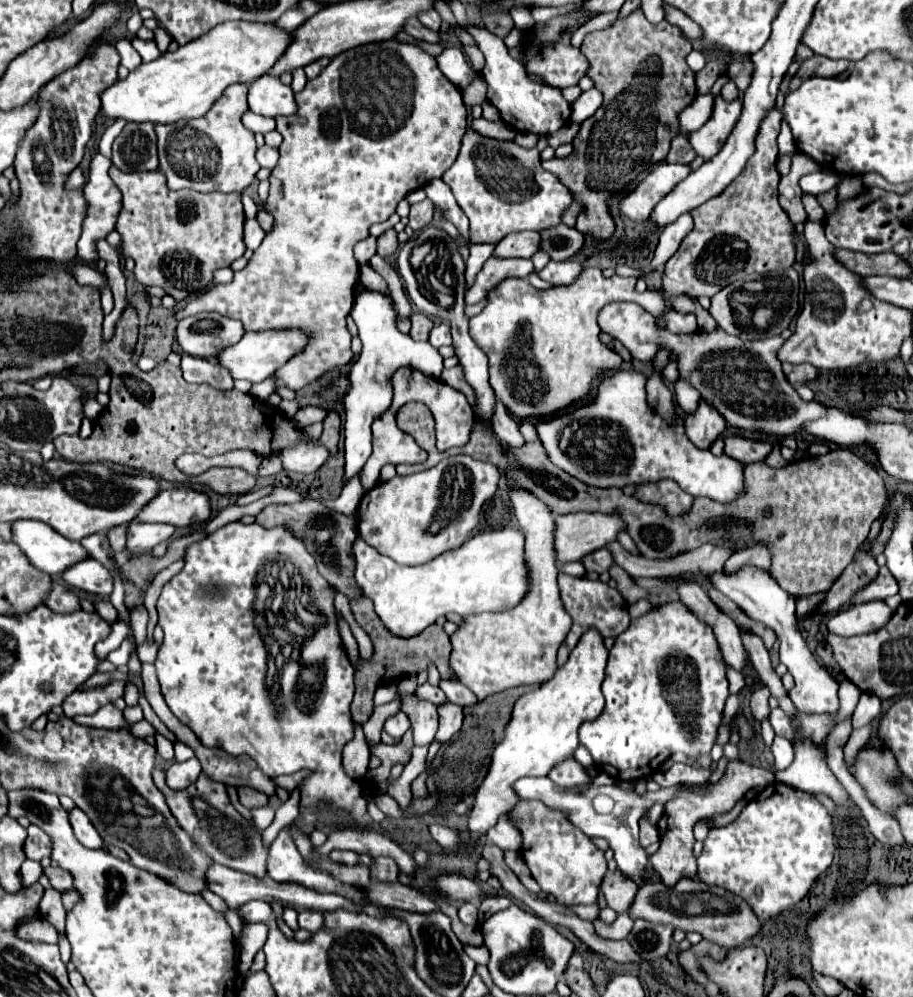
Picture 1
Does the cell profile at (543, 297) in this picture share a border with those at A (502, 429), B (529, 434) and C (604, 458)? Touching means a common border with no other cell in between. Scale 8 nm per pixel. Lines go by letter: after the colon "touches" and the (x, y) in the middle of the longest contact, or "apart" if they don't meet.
A: touches (507, 409)
B: touches (526, 418)
C: touches (603, 375)

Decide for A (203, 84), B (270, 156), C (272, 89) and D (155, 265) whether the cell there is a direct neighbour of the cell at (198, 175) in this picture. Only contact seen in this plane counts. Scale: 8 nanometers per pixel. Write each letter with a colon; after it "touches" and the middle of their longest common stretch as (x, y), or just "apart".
A: touches (208, 109)
B: touches (257, 159)
C: touches (247, 98)
D: touches (193, 189)

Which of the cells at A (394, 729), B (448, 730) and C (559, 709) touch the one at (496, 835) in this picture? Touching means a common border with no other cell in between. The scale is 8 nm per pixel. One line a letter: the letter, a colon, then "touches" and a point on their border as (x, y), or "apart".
A: apart
B: apart
C: touches (496, 823)

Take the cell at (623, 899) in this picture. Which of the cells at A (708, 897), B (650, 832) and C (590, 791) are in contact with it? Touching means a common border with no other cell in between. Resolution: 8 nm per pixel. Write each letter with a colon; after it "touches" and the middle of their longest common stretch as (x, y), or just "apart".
A: touches (633, 900)
B: apart
C: touches (628, 877)

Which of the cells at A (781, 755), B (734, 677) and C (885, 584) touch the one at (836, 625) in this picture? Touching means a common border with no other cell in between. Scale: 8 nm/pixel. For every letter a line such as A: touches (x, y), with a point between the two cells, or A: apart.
A: apart
B: apart
C: touches (868, 601)

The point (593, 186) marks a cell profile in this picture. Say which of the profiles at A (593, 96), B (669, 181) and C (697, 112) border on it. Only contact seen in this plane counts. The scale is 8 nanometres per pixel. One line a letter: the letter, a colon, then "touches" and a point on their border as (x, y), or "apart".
A: touches (598, 107)
B: touches (655, 164)
C: touches (681, 111)

